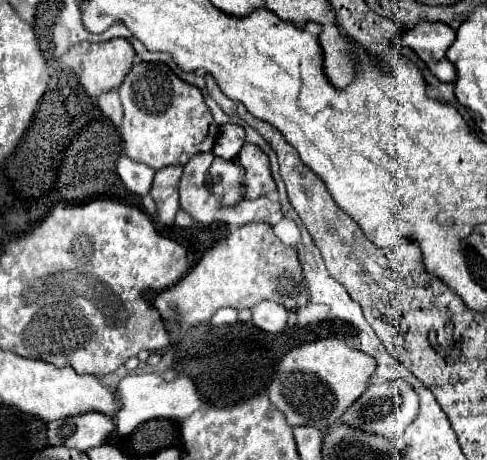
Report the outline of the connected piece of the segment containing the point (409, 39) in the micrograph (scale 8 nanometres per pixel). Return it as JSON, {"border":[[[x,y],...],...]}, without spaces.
{"border":[[[418,22],[414,28],[404,30],[398,42],[412,48],[428,70],[442,82],[454,82],[456,70],[446,58],[446,50],[454,42],[456,32],[444,22]]]}

